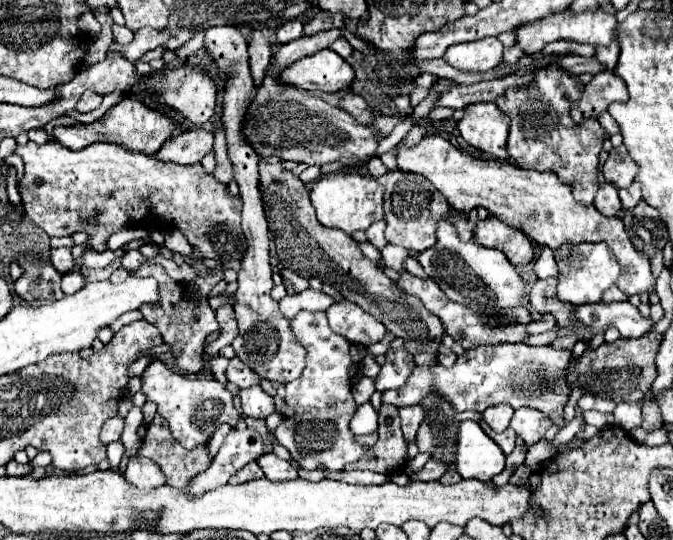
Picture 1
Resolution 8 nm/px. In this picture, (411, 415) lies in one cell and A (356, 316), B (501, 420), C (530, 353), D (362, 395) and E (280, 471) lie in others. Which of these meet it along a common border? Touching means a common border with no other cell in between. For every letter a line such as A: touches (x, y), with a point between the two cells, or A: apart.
A: apart
B: apart
C: touches (408, 405)
D: apart
E: apart

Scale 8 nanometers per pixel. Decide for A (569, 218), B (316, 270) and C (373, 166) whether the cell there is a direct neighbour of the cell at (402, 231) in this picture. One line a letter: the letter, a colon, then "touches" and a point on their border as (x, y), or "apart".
A: touches (437, 191)
B: apart
C: touches (383, 175)

